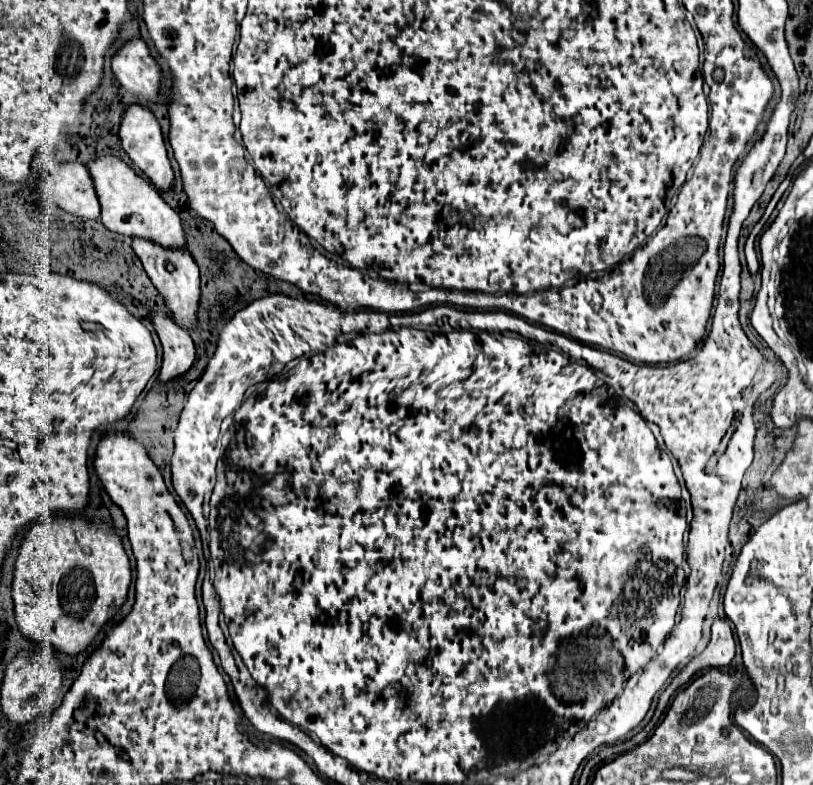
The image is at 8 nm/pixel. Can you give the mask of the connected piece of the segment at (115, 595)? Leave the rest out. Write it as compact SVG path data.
M46 514L26 532L18 550L12 582L16 624L26 640L40 644L50 642L54 650L64 652L68 656L76 656L94 642L98 632L112 618L110 610L122 608L128 596L130 580L132 572L128 556L122 548L120 538L110 532L108 526L82 518L62 518Z

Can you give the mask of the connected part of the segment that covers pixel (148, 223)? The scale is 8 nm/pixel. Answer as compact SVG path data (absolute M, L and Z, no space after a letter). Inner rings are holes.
M114 156L96 158L88 164L88 172L94 180L96 194L100 198L102 224L108 230L128 238L144 238L164 248L170 246L180 246L180 250L188 248L180 216L162 200L162 196L146 178L142 178L132 168L128 168L120 158Z

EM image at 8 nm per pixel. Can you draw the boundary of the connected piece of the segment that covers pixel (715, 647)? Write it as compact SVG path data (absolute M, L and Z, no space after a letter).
M716 618L714 624L712 624L712 640L710 644L706 646L706 650L696 656L670 684L672 690L678 690L680 686L684 686L694 674L698 674L700 670L708 670L708 668L722 668L722 666L728 666L730 660L734 658L734 636L732 636L732 630L728 626L726 620L722 618Z

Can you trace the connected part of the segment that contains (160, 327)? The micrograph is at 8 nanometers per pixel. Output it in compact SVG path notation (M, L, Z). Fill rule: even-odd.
M152 312L152 324L160 336L164 354L162 364L158 370L158 384L170 382L182 374L188 372L188 368L194 362L196 350L190 334L182 330L170 316L164 316L160 312Z

